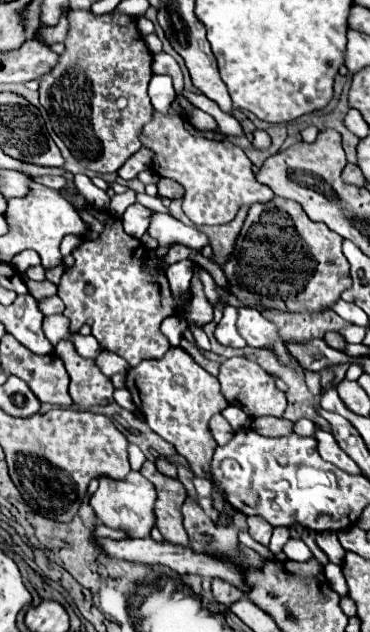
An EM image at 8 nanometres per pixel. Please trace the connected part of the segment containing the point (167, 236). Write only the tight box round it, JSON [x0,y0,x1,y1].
[148,211,208,251]

